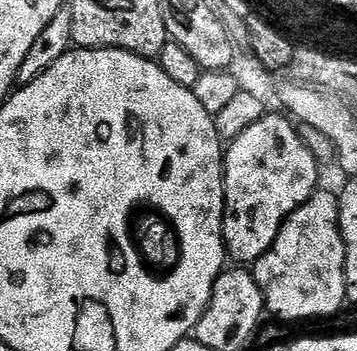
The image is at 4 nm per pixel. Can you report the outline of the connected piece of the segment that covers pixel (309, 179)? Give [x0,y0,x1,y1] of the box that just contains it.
[224,114,320,265]

